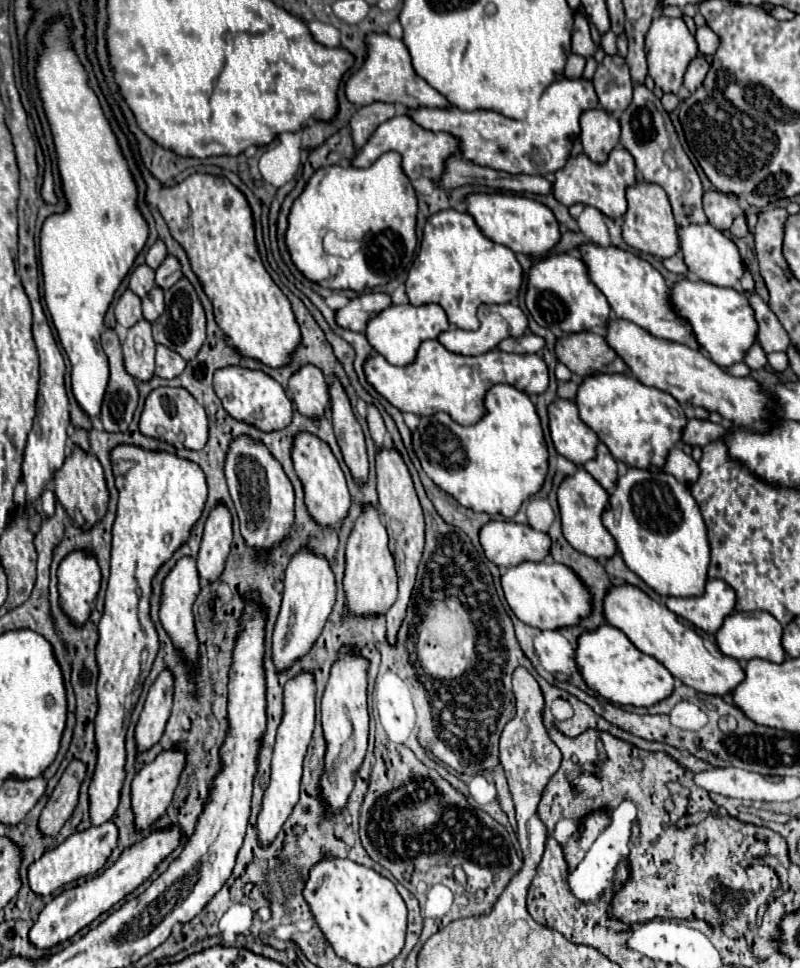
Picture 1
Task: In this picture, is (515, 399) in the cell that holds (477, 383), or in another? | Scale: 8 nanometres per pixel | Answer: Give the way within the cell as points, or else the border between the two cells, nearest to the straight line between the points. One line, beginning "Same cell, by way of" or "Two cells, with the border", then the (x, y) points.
Two cells, with the border (421, 417), (446, 412), (461, 426), (472, 426), (486, 414), (484, 397), (497, 384), (510, 384), (517, 388), (517, 390), (530, 395), (533, 399)

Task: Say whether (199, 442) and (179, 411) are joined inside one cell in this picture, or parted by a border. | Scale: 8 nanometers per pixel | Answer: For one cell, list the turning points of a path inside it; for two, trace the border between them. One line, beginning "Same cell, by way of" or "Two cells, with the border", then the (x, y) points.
Same cell, by way of (191, 427)

